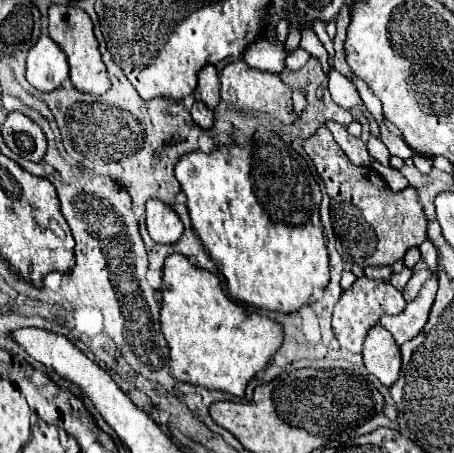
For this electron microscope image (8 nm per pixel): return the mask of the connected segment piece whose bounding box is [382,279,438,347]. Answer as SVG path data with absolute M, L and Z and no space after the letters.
M438 279L426 281L424 287L420 289L418 297L414 301L410 301L408 307L400 315L396 315L396 317L384 315L382 317L382 327L392 333L392 337L394 337L398 347L404 341L414 339L422 331L422 327L426 325L428 313L430 313L432 303L434 303L436 289L438 289Z

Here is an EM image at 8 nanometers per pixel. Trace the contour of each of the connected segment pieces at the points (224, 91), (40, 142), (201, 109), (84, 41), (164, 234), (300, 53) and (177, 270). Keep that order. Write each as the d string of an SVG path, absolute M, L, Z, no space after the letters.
M242 59L236 63L230 63L220 73L220 95L224 103L232 103L240 111L258 111L268 113L276 117L282 123L294 123L294 111L292 111L292 91L288 85L282 83L282 79L274 73L256 71L254 67L248 67Z
M8 113L2 125L4 143L14 155L40 163L46 155L46 137L42 129L22 113Z
M194 103L192 109L190 109L192 117L196 119L196 123L202 127L202 129L212 129L214 127L214 111L208 109L204 103Z
M50 5L50 9L48 9L48 35L66 53L68 65L70 65L70 81L78 91L90 93L90 95L102 95L110 89L108 73L106 73L106 67L100 59L98 41L92 31L92 21L82 9L66 7L66 5Z
M150 199L146 203L146 225L148 225L150 237L156 243L166 243L166 245L176 243L184 233L184 227L178 215L158 199Z
M296 49L294 53L290 53L290 51L288 51L288 57L286 57L286 63L288 63L288 65L286 65L286 67L296 71L296 69L304 67L304 63L308 63L308 59L310 59L310 57L312 57L312 55L310 55L308 51L304 51L304 49Z
M172 253L164 261L162 295L164 303L160 305L164 307L160 309L160 329L170 347L170 375L182 383L192 383L210 391L224 391L236 397L244 397L248 381L256 377L256 373L260 373L278 351L282 343L282 327L264 315L250 315L242 305L230 301L224 295L214 273L192 265L184 255L178 253Z

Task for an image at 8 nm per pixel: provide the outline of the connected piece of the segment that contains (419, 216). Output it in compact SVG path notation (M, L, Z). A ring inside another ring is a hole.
M326 125L308 137L302 147L314 161L326 193L330 195L330 217L336 235L336 249L346 263L360 267L394 265L410 247L418 247L426 239L428 219L418 203L414 187L392 191L378 171L372 167L358 167L348 161Z

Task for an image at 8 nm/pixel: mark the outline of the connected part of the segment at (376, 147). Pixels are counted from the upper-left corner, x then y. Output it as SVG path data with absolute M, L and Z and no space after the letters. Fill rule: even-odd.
M370 135L368 151L370 151L370 157L378 159L378 161L380 161L382 165L386 165L386 167L392 167L392 165L390 165L390 153L388 153L386 145L384 145L380 139L376 139L376 137L372 137L372 135Z

